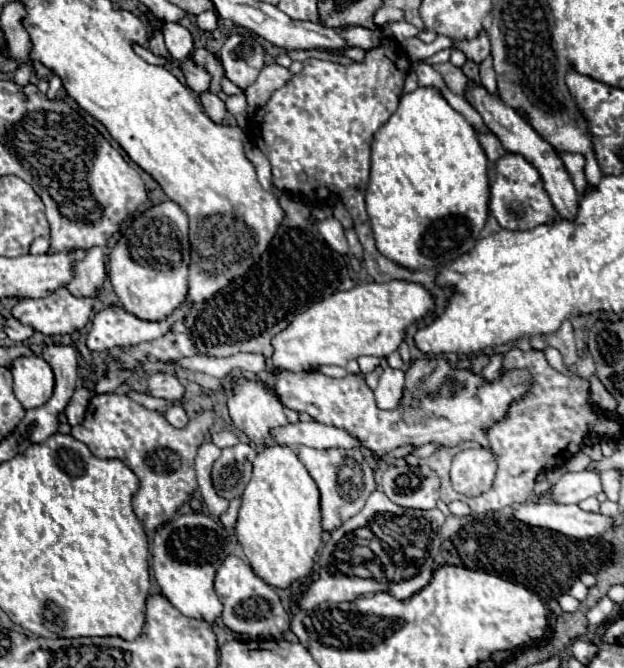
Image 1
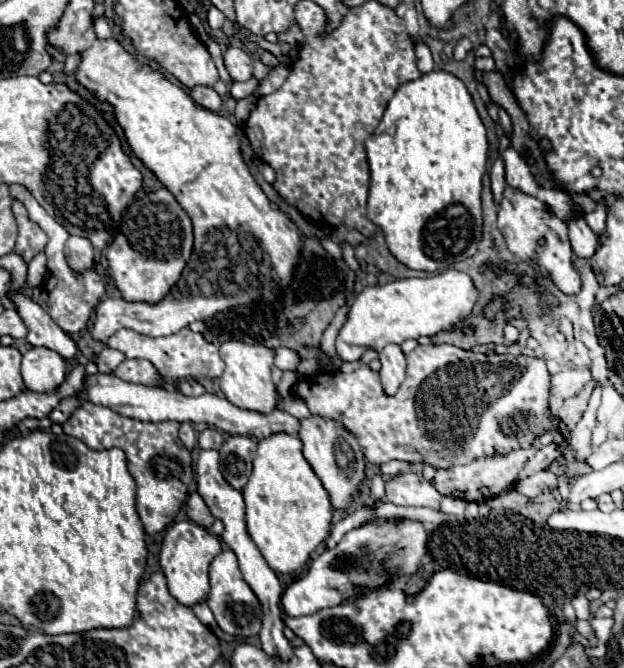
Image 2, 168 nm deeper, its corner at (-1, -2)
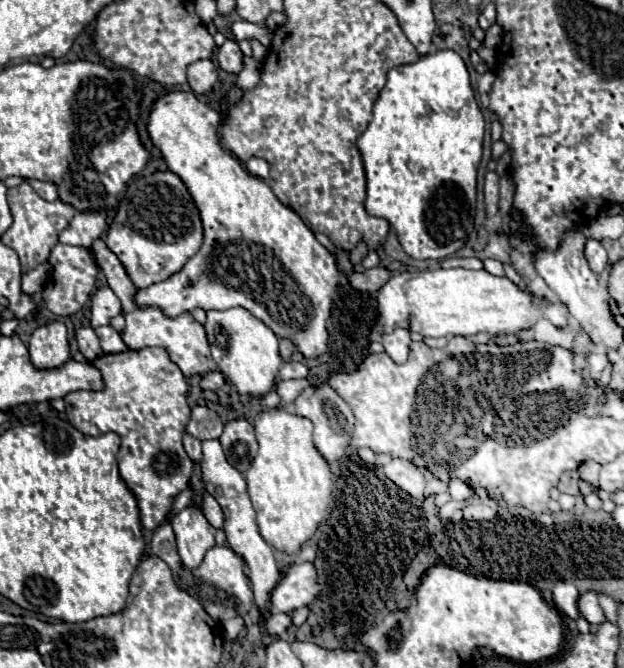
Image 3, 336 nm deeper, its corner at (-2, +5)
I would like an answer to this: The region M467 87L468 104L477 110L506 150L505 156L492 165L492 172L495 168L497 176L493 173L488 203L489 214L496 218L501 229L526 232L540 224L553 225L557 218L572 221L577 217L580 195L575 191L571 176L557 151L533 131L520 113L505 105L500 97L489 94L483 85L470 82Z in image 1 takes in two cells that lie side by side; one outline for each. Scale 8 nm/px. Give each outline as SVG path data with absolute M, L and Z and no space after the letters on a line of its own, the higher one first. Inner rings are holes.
M470 82L467 87L466 99L468 104L477 110L491 133L499 138L506 153L519 154L525 157L525 160L528 160L529 164L537 169L543 181L543 188L545 188L545 192L547 192L547 196L553 204L553 209L556 211L557 218L572 221L574 217L577 217L580 195L575 191L571 176L568 174L561 158L559 158L557 151L550 147L546 140L542 140L537 132L533 131L533 128L526 123L526 119L520 113L505 105L500 97L489 94L483 85Z
M505 153L499 161L492 165L497 176L492 176L490 183L489 214L496 218L501 229L512 232L526 232L540 226L540 224L553 225L557 219L553 204L543 188L543 181L539 172L529 164L525 157L519 154Z

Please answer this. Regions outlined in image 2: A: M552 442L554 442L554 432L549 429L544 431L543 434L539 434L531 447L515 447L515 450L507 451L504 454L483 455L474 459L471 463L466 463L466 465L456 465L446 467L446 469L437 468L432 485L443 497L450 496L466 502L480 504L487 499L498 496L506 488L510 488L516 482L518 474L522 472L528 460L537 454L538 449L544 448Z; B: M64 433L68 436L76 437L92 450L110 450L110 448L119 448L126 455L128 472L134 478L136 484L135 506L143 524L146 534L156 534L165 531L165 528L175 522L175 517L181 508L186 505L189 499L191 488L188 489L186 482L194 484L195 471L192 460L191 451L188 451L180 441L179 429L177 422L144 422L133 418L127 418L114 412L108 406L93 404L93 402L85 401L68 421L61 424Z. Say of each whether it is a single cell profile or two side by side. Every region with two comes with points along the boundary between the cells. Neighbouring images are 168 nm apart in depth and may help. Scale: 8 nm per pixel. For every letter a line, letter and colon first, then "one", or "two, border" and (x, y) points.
A: one
B: one

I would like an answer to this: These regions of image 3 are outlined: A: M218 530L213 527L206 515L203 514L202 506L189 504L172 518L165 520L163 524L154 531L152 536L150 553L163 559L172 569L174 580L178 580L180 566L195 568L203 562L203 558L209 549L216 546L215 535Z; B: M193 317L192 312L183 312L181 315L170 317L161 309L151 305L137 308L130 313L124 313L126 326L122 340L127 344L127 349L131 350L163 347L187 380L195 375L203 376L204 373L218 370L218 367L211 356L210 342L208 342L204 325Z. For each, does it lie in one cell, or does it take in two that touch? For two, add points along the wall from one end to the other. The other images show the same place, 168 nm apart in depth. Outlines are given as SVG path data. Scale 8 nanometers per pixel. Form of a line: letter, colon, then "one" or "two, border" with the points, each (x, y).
A: two, border (169, 519), (176, 542), (181, 564)
B: one

